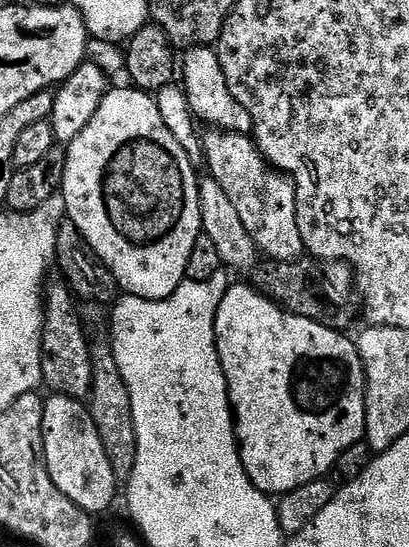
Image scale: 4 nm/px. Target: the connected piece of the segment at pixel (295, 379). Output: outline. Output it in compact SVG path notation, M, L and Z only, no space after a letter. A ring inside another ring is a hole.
M252 285L229 286L218 305L216 348L228 382L240 460L250 481L269 497L282 497L315 479L325 478L344 451L365 438L368 388L364 363L355 342L346 336L292 314Z

